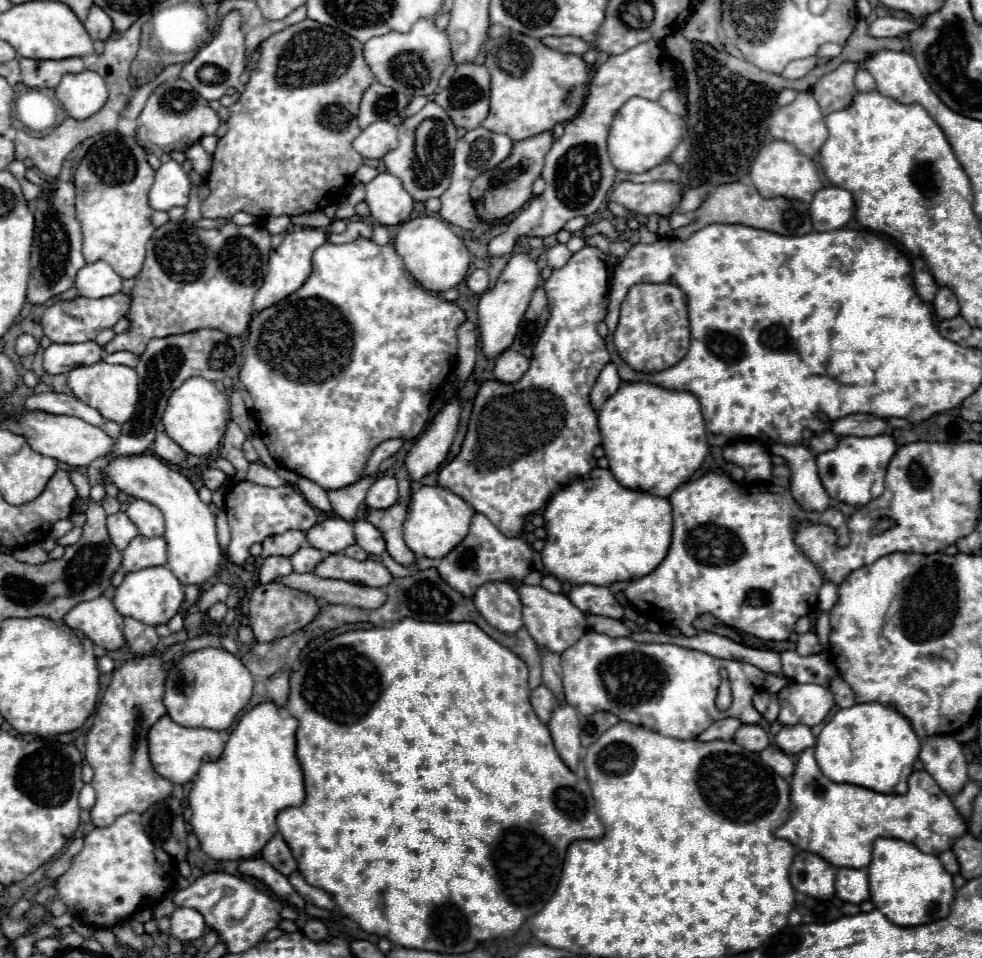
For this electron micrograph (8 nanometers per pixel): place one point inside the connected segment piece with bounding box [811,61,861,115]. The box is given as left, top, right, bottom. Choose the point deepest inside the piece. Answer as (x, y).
(833, 91)

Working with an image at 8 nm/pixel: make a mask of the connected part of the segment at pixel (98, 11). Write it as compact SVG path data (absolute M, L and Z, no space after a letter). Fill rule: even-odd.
M97 5L91 7L87 21L83 23L87 33L91 35L93 41L107 41L113 35L113 23L111 17Z

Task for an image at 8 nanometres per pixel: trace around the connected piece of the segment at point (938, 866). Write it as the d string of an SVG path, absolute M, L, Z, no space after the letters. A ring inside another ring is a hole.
M875 839L873 843L873 861L869 865L869 891L873 905L887 917L891 923L901 927L915 927L945 919L951 913L955 901L955 887L951 873L945 871L943 863L935 855L921 853L915 845L901 839Z

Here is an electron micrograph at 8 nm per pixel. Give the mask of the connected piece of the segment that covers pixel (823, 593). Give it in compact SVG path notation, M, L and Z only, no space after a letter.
M825 583L819 589L819 609L829 611L837 601L837 585L835 583Z

